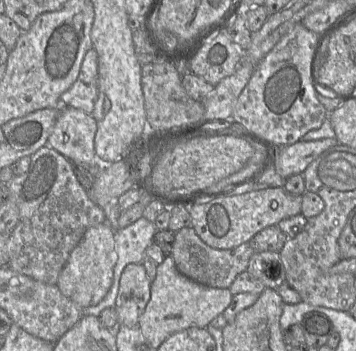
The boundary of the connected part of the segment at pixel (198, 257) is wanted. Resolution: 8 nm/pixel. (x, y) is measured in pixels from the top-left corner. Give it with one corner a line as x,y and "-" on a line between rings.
185,227
175,233
170,256
178,271
199,284
213,288
229,288
235,278
247,270
250,257
255,251
249,242
231,249
215,249
204,243
192,227

